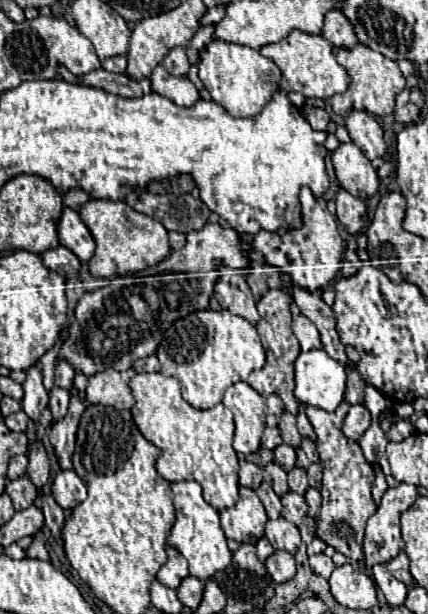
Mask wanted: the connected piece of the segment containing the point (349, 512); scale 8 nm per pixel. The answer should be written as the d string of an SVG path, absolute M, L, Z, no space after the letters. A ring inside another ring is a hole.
M341 401L335 411L325 411L325 409L307 405L305 413L315 429L319 463L323 467L323 481L321 481L323 505L321 505L321 515L317 519L315 533L323 543L331 545L337 553L343 553L353 563L359 563L365 559L365 553L363 553L365 523L377 511L371 499L371 485L375 481L375 473L373 473L373 467L365 461L365 455L361 453L359 443L349 441L341 431L341 425L349 407L351 405L347 401Z

